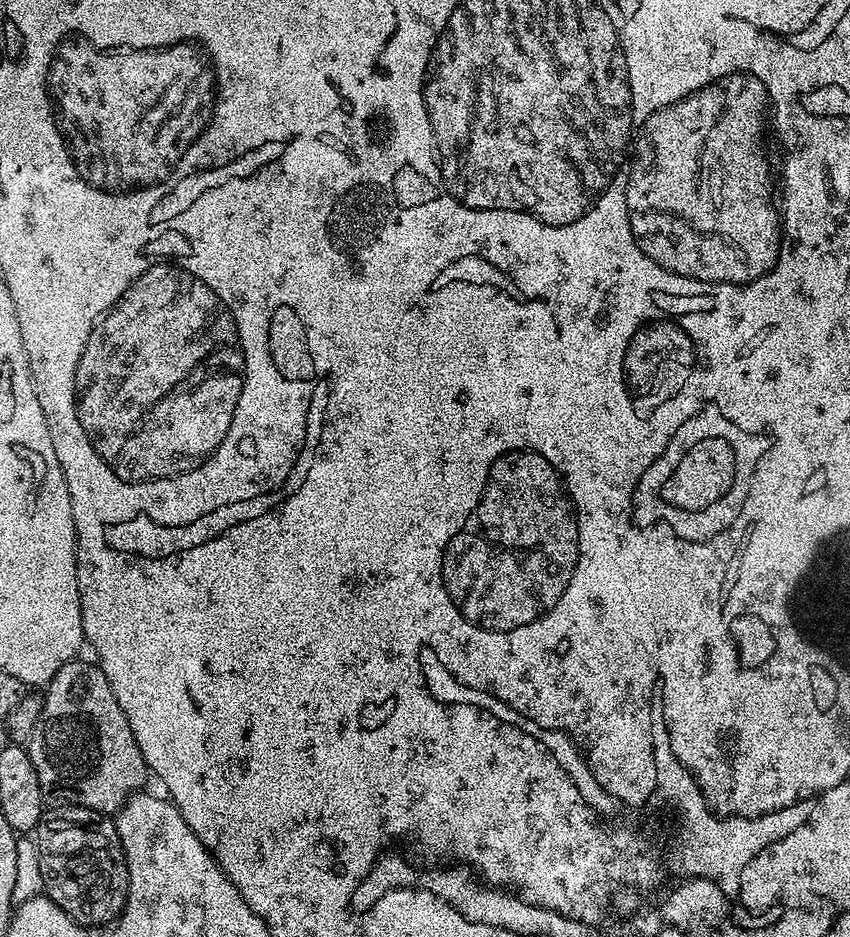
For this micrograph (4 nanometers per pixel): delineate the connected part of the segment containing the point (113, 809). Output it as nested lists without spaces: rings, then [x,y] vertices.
[[[77,658],[66,662],[66,666],[54,674],[43,693],[42,718],[38,718],[38,726],[34,726],[26,747],[38,774],[40,789],[49,801],[77,804],[95,812],[115,814],[132,793],[145,787],[144,779],[149,779],[150,773],[142,758],[142,750],[138,750],[138,742],[134,742],[134,730],[130,730],[126,714],[122,714],[122,706],[118,706],[118,698],[114,698],[110,682],[106,682],[106,674],[99,663],[91,663]]]

